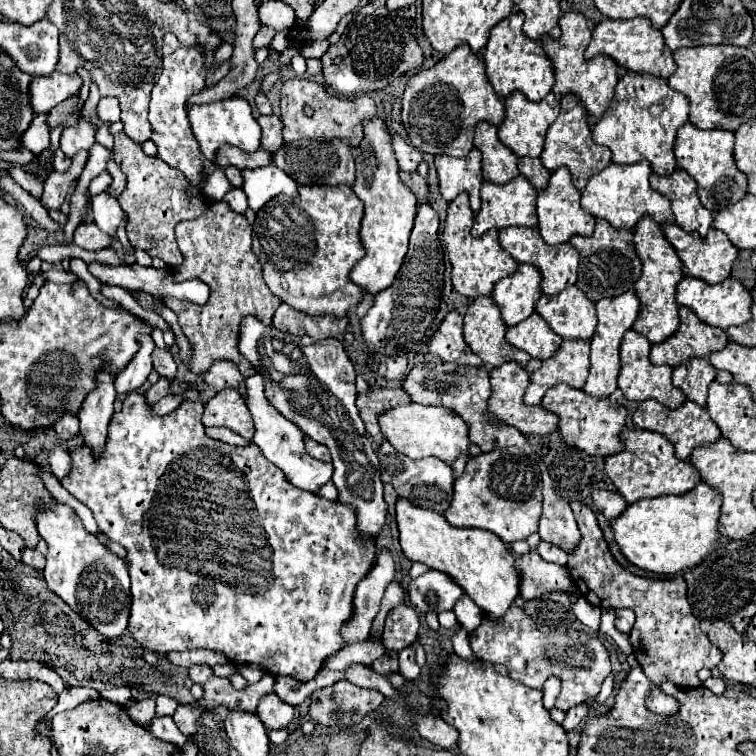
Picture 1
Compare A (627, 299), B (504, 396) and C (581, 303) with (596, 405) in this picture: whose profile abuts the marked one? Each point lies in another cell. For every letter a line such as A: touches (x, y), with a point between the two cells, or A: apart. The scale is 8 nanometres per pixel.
A: touches (592, 396)
B: touches (552, 413)
C: apart

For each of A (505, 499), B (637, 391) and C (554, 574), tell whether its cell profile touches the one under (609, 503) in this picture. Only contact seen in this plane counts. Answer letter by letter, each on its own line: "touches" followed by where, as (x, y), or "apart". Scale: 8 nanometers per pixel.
A: apart
B: apart
C: apart

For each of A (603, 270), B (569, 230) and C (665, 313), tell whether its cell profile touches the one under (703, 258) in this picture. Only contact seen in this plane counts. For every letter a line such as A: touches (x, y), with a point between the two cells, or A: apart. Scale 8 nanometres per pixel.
A: apart
B: apart
C: touches (674, 250)

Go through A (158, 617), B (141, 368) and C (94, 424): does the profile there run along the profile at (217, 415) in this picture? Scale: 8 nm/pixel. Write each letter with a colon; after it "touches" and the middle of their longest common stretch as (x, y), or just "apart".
A: touches (200, 417)
B: apart
C: apart

